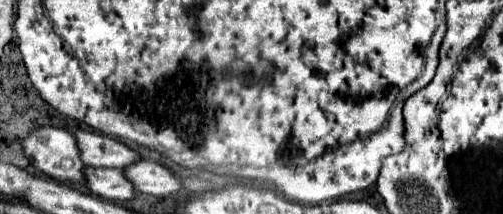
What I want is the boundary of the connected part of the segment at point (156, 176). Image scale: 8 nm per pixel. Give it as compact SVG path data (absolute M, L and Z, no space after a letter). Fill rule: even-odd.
M141 161L133 167L127 167L125 175L133 181L139 193L147 193L155 197L173 195L183 187L181 179L173 171L169 171L165 165L155 161Z

